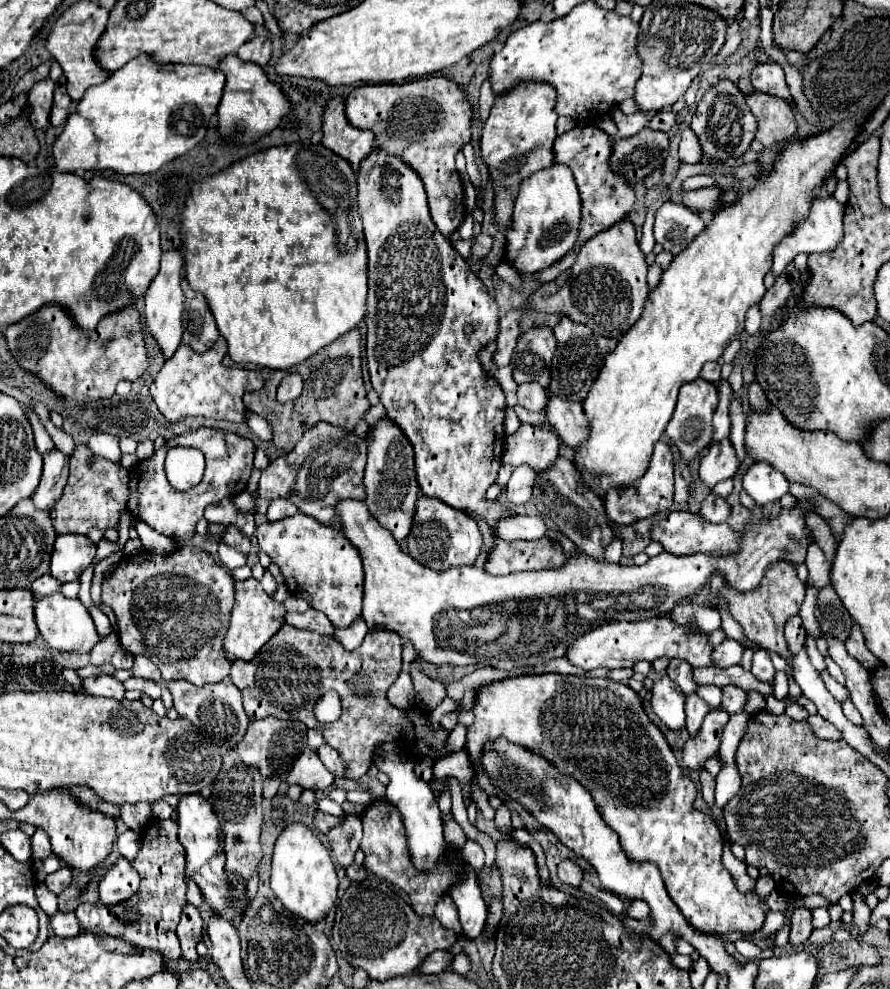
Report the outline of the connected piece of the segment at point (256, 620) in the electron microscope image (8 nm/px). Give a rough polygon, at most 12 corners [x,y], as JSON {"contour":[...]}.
{"contour":[[256,579],[236,581],[224,645],[254,659],[284,625],[284,605]]}

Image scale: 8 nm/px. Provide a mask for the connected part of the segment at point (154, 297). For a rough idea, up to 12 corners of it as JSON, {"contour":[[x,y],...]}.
{"contour":[[162,255],[144,323],[164,359],[182,339],[184,259]]}

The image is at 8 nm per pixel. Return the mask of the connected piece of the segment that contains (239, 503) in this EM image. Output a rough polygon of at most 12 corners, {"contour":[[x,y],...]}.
{"contour":[[248,490],[231,501],[240,511],[254,513],[254,500]]}

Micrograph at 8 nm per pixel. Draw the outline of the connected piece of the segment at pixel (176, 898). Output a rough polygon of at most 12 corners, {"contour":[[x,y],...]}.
{"contour":[[154,819],[132,865],[140,891],[82,903],[80,927],[180,959],[186,859],[172,819]]}

